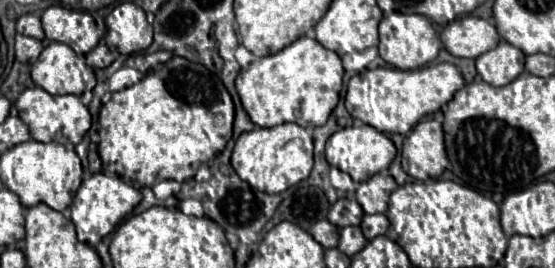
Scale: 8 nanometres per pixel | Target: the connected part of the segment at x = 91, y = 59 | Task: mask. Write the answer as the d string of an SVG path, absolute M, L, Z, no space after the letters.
M100 42L90 54L86 54L86 64L92 68L106 68L114 62L114 56L104 42Z

